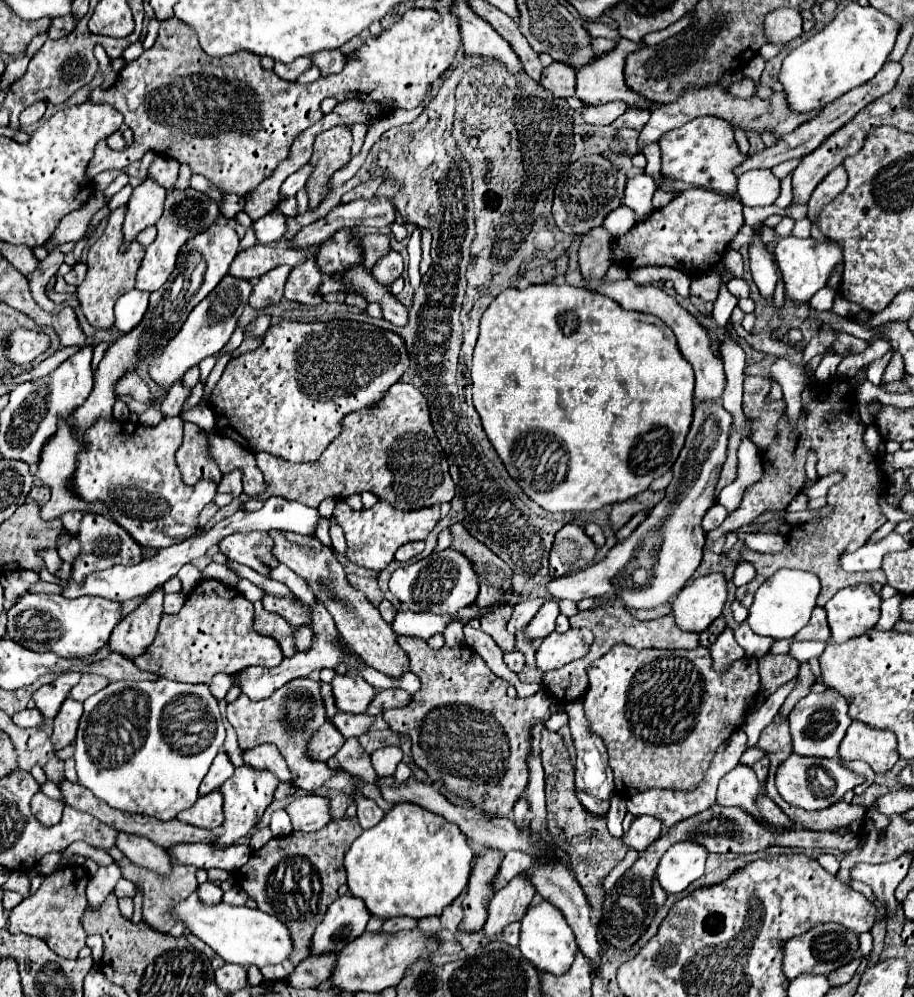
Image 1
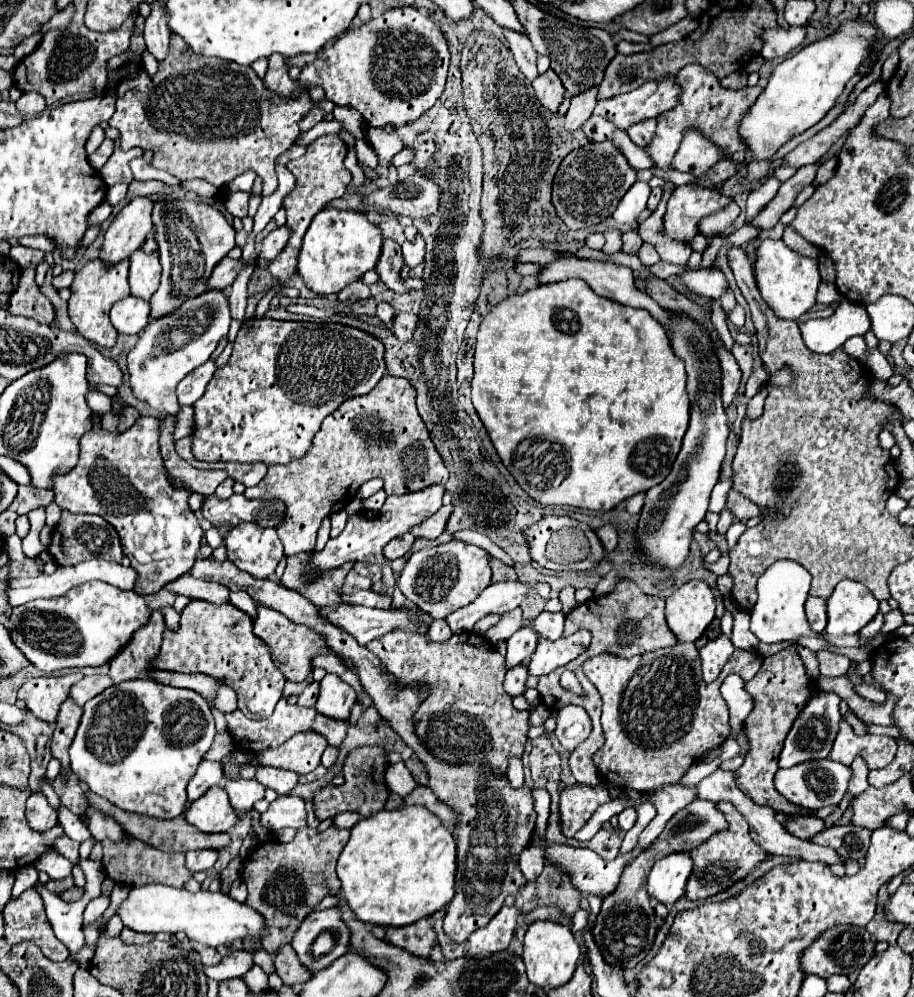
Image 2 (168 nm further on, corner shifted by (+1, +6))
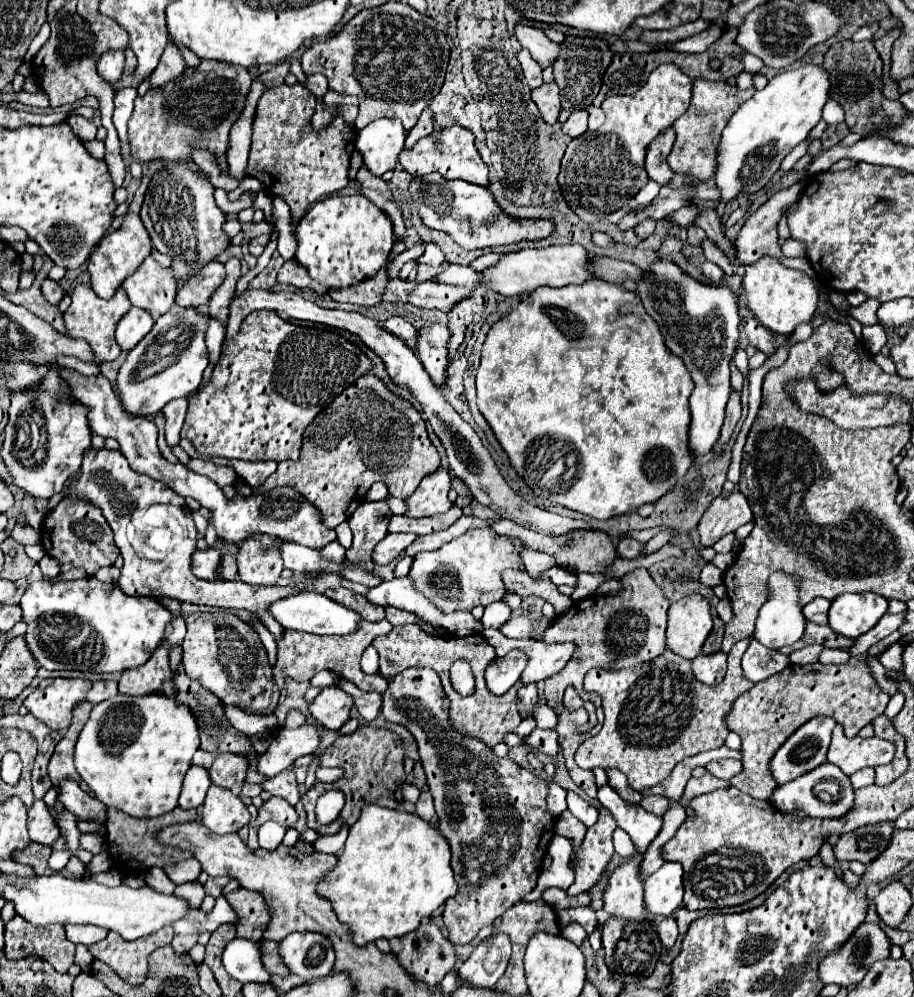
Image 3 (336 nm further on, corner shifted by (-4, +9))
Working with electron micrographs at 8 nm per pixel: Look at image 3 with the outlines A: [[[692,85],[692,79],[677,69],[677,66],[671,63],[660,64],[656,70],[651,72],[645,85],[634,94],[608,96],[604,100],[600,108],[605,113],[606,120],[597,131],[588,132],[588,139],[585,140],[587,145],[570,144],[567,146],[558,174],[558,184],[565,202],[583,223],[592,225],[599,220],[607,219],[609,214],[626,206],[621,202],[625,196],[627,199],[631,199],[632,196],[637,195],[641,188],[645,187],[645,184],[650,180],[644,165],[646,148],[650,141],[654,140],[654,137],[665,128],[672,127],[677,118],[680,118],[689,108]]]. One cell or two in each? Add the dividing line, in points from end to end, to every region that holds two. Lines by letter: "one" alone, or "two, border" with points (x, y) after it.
A: one

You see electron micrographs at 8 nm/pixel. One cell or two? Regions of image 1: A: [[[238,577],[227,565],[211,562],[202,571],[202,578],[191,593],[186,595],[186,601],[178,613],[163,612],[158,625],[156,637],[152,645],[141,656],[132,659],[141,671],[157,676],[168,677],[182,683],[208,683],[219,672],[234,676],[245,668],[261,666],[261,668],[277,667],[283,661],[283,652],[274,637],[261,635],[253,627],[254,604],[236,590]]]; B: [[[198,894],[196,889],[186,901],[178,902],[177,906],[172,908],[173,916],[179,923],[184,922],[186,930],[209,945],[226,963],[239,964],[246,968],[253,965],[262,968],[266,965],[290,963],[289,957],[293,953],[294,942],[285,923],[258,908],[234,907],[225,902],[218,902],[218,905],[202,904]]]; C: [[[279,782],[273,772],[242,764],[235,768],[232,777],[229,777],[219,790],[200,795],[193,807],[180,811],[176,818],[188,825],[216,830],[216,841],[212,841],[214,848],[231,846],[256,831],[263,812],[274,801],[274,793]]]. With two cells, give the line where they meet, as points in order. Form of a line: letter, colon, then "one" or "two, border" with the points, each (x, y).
A: two, border (202, 578), (219, 579), (235, 589)
B: one
C: two, border (217, 790), (221, 793), (223, 799), (221, 805), (223, 820), (216, 829)

